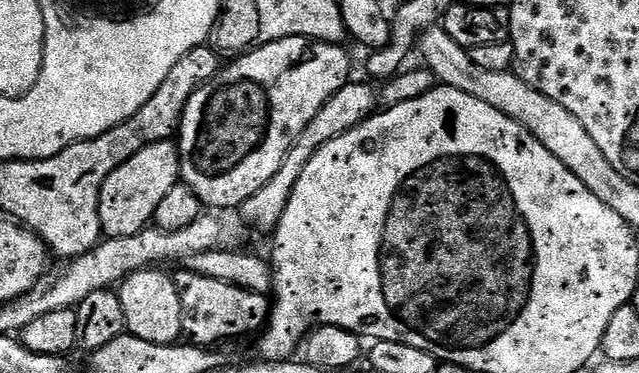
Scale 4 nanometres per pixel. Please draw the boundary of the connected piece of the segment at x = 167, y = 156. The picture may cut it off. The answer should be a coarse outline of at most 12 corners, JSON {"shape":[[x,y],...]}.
{"shape":[[174,140],[116,166],[100,190],[103,237],[153,221],[180,182]]}

